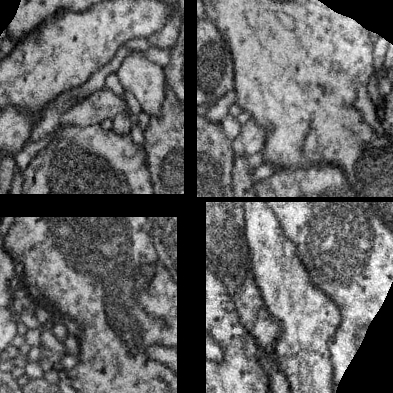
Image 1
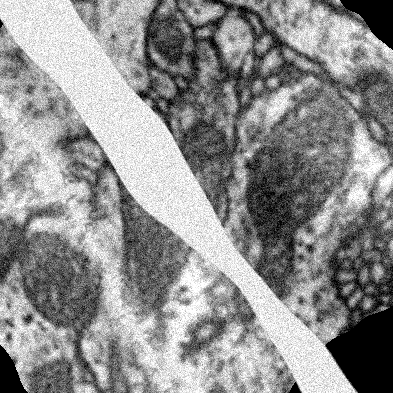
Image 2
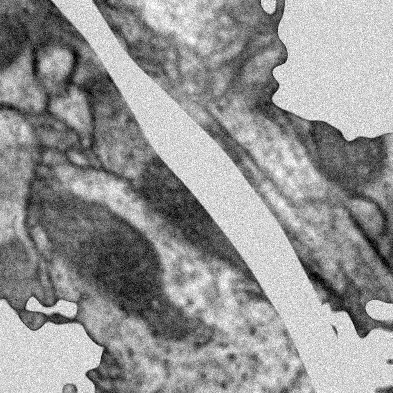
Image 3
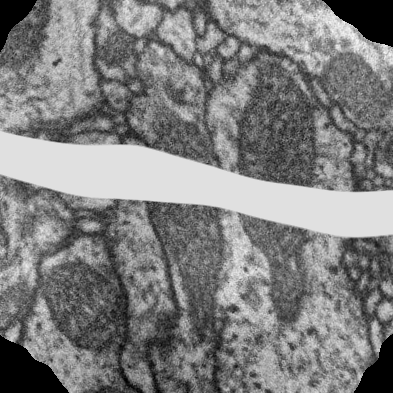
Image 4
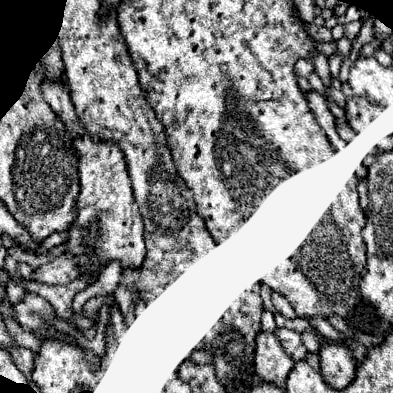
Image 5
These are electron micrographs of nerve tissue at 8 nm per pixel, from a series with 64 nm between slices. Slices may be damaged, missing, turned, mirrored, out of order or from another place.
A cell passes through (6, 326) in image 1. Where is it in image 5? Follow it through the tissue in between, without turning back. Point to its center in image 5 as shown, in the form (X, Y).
(370, 79)

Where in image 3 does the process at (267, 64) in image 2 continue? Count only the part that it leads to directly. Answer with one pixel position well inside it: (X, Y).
(50, 158)

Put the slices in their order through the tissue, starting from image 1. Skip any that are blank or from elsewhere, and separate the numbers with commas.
1, 2, 4, 3, 5

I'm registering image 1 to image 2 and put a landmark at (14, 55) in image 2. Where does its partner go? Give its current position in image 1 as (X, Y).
(311, 21)

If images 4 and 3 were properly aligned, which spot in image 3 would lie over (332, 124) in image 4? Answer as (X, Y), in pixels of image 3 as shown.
(54, 282)

